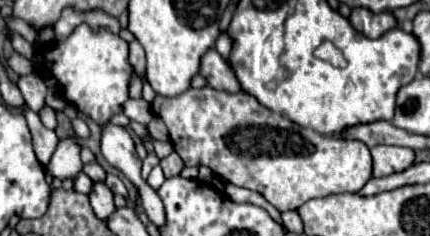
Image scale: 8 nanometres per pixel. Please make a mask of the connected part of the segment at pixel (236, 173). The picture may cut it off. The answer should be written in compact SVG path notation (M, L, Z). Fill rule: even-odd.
M211 87L187 89L179 97L157 95L151 107L153 113L165 121L171 143L187 167L207 165L209 169L213 169L213 173L225 177L233 185L261 193L281 213L297 209L309 199L327 197L333 193L357 193L371 179L371 155L365 143L327 137L309 127L301 127L289 121L285 115L267 109L245 91L225 93Z

